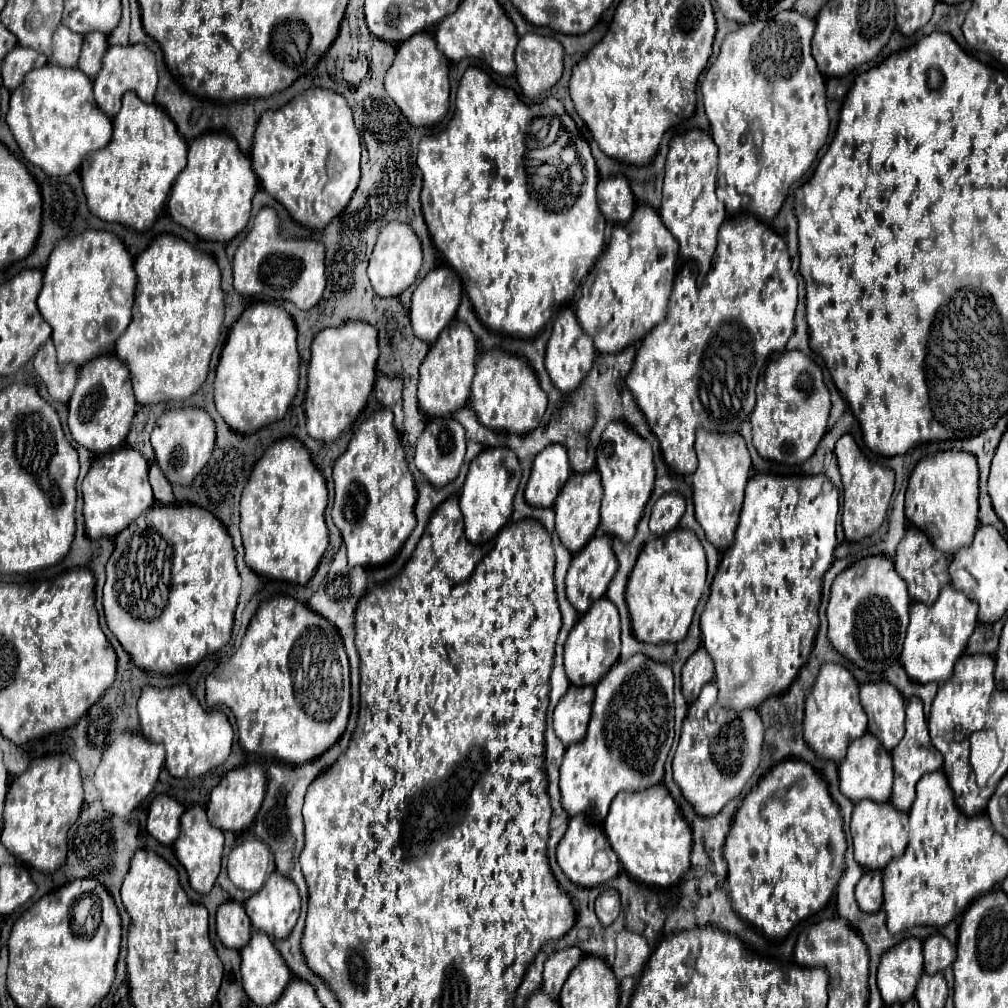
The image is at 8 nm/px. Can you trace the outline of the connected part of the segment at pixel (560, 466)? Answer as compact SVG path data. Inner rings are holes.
M563 445L545 447L533 461L525 499L533 507L553 507L557 493L571 475L569 457Z

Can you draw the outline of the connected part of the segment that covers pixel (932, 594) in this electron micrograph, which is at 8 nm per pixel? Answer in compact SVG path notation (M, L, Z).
M917 527L907 529L905 537L897 545L893 563L895 563L895 569L901 575L901 579L907 583L911 601L933 605L933 601L937 601L937 593L949 583L949 573L947 573L949 559L945 555L941 555L941 551L937 551L933 547L933 543Z

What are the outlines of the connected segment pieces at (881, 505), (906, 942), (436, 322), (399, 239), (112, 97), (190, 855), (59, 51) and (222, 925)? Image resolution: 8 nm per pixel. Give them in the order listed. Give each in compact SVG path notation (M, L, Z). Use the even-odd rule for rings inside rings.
M843 435L837 441L835 455L837 455L837 467L841 473L843 489L845 489L843 491L843 515L841 515L845 539L855 543L855 541L861 541L863 537L869 537L871 533L875 533L881 527L881 523L885 521L891 493L893 493L895 473L889 467L883 467L879 463L869 461L861 453L861 449L857 447L857 443L851 435Z
M909 937L899 941L885 957L877 971L877 985L885 1005L905 1003L913 997L919 977L923 975L923 943Z
M437 267L437 269L427 273L427 277L417 285L417 289L413 293L413 303L411 303L411 311L409 311L413 331L419 339L423 339L429 345L435 343L441 329L455 317L455 311L457 311L459 301L461 301L461 291L463 291L461 277L455 269Z
M393 221L389 225L385 225L385 229L381 229L377 245L373 249L371 261L369 261L369 279L371 279L371 287L379 297L397 297L401 295L411 283L415 283L419 269L421 269L421 243L417 239L417 235L413 233L413 229L409 229L409 225L401 225L399 221Z
M115 45L115 47L109 47L107 53L105 53L103 69L93 81L93 89L95 89L97 107L109 117L115 117L119 113L121 97L127 91L135 91L141 97L141 101L153 103L153 95L155 95L155 89L157 89L155 55L145 45L127 45L127 47Z
M199 805L189 807L183 817L181 817L181 835L175 841L175 855L179 859L179 863L185 867L187 875L189 875L189 885L195 893L199 895L207 895L211 891L211 887L217 881L217 875L221 871L221 855L223 855L223 831L215 829L213 825L209 825L205 809Z
M59 25L55 39L53 39L53 61L59 67L75 67L81 55L83 35L67 29L65 25Z
M225 901L217 911L217 935L229 949L241 951L251 937L251 921L245 907L235 901Z

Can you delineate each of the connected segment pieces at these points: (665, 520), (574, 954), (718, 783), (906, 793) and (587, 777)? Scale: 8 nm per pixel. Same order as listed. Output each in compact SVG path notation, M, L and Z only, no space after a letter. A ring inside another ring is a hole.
M665 493L657 505L653 507L651 513L651 533L655 535L665 535L669 531L673 531L679 525L679 519L685 513L685 499L679 493Z
M567 947L567 949L563 949L563 951L553 953L553 955L545 961L541 991L545 991L553 1001L557 1001L565 979L569 977L571 969L579 963L579 959L581 959L581 951L579 951L577 947Z
M711 681L703 687L699 699L691 703L673 757L673 779L699 817L715 817L733 797L743 791L759 767L763 751L763 721L757 709L743 709L739 717L733 717L731 721L739 723L739 729L733 729L733 735L725 735L723 731L731 727L731 721L725 721L725 725L709 721L709 709L713 703L715 683Z
M917 697L909 699L907 703L907 733L901 739L901 743L893 749L891 753L893 771L895 771L895 785L892 788L891 803L895 809L907 813L915 801L915 785L917 781L931 771L939 771L943 767L943 757L941 753L933 747L931 739L929 739L929 731L927 731L927 721L925 721L925 713L923 713L923 705L921 701L917 701Z
M633 655L629 661L617 661L613 669L595 687L593 715L587 737L573 747L567 747L561 765L561 805L569 817L585 813L589 821L605 821L609 803L619 791L641 791L657 785L663 779L663 765L673 745L673 671L665 663L651 661L645 655Z

